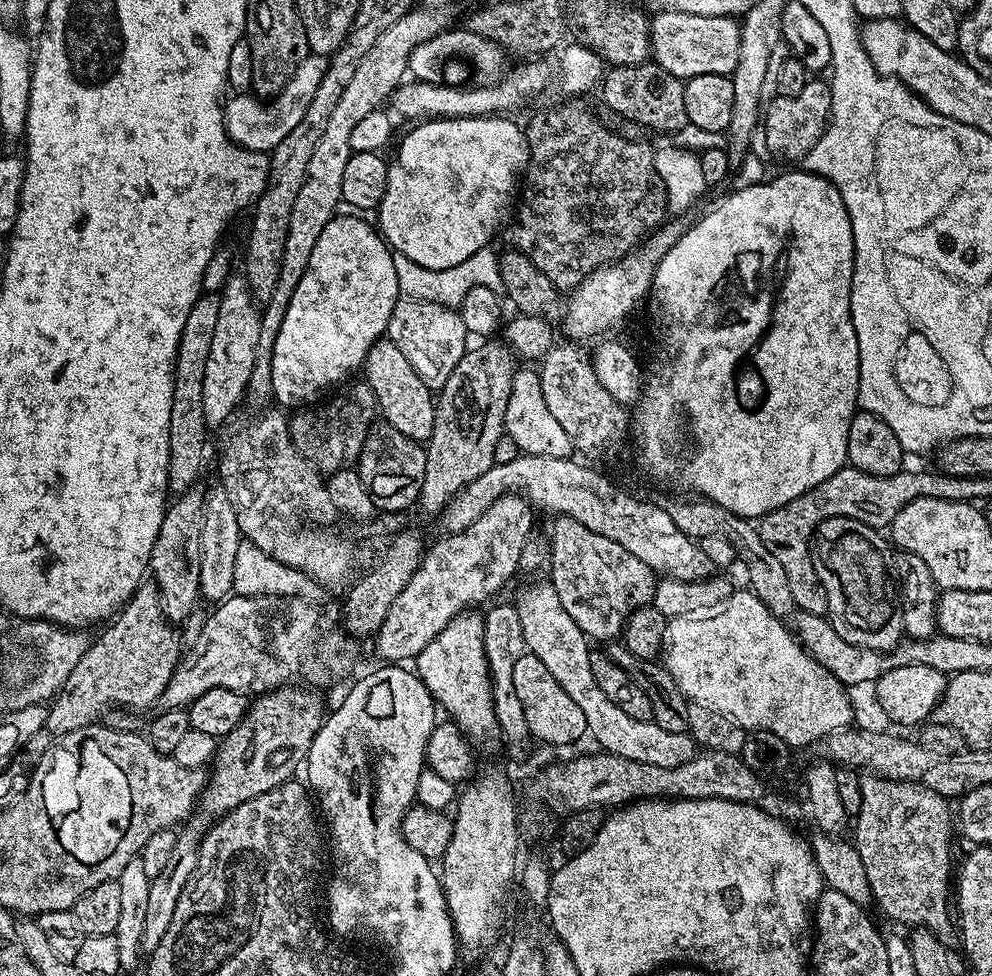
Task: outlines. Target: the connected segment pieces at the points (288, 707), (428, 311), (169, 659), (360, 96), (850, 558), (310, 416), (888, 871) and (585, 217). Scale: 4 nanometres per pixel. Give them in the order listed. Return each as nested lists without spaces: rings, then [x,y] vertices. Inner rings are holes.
[[[300,686],[273,688],[257,695],[249,703],[242,722],[238,722],[238,726],[234,726],[234,730],[230,730],[230,734],[219,741],[206,787],[200,793],[198,814],[193,815],[179,829],[174,851],[170,853],[165,869],[162,874],[158,874],[158,878],[151,880],[146,924],[141,940],[145,953],[158,950],[158,942],[162,942],[166,930],[170,930],[170,922],[174,922],[174,906],[178,906],[178,898],[182,898],[182,890],[194,874],[200,841],[210,825],[230,810],[242,806],[242,802],[250,802],[250,798],[258,798],[258,794],[266,794],[266,790],[274,790],[278,785],[293,779],[297,775],[296,767],[299,764],[301,767],[307,761],[314,734],[318,734],[324,723],[326,707],[320,701],[319,691],[308,686],[296,687]]]
[[[397,300],[390,314],[386,336],[394,342],[394,346],[398,346],[398,350],[402,350],[402,354],[406,354],[410,366],[414,366],[414,374],[418,374],[418,378],[422,378],[422,382],[433,390],[439,390],[446,378],[454,374],[454,366],[458,366],[470,344],[459,311],[429,300]]]
[[[155,583],[140,584],[136,593],[105,627],[108,629],[89,643],[86,654],[51,701],[47,730],[36,735],[35,747],[47,749],[57,736],[88,727],[99,721],[107,708],[132,710],[128,708],[148,708],[155,700],[157,703],[163,697],[182,655],[181,633],[171,627],[175,628],[164,614]]]
[[[417,6],[402,18],[398,18],[398,22],[394,22],[394,26],[390,26],[390,30],[378,34],[378,42],[374,42],[374,46],[370,46],[370,50],[362,58],[362,62],[358,62],[358,66],[354,70],[354,78],[350,78],[350,82],[342,90],[342,98],[338,98],[338,106],[334,106],[334,114],[330,114],[330,118],[326,122],[326,130],[322,130],[322,139],[317,143],[314,154],[306,166],[306,178],[302,182],[302,190],[298,190],[298,198],[294,198],[294,206],[290,210],[290,226],[286,230],[286,246],[280,263],[278,282],[274,286],[272,297],[266,301],[262,308],[260,337],[256,347],[254,370],[250,374],[250,382],[246,393],[249,401],[252,399],[257,400],[260,404],[269,403],[272,394],[272,347],[274,346],[274,338],[278,338],[282,318],[286,318],[286,306],[290,306],[290,298],[294,294],[298,282],[302,282],[302,274],[308,269],[310,250],[314,250],[314,242],[318,242],[318,234],[322,234],[326,222],[330,222],[332,217],[337,215],[339,208],[336,207],[341,207],[342,173],[346,171],[346,162],[353,153],[350,146],[350,130],[354,130],[354,126],[360,124],[366,114],[377,111],[383,105],[380,103],[383,100],[385,103],[392,93],[401,84],[405,83],[406,77],[409,75],[408,59],[414,50],[414,46],[434,38],[439,32],[443,32],[449,27],[450,21],[448,21],[446,13],[448,12],[437,10],[435,7]]]
[[[826,518],[822,521],[820,525],[816,527],[816,533],[812,535],[812,565],[814,570],[818,574],[818,578],[822,582],[822,590],[826,590],[826,602],[828,603],[827,617],[832,621],[834,630],[842,638],[846,638],[846,642],[850,642],[854,646],[859,648],[869,648],[875,652],[891,652],[897,644],[901,643],[905,639],[906,633],[904,630],[904,623],[902,622],[902,610],[900,586],[895,575],[888,576],[888,568],[890,572],[890,556],[888,560],[888,548],[890,549],[890,544],[887,539],[884,540],[877,529],[866,526],[862,522],[858,522],[854,518]]]
[[[363,382],[351,384],[340,390],[345,390],[345,392],[337,391],[335,393],[337,396],[333,400],[328,400],[317,408],[304,406],[293,411],[288,421],[288,429],[294,446],[301,456],[324,474],[331,474],[340,468],[355,465],[360,458],[362,446],[366,442],[366,434],[372,429],[378,416],[376,399],[370,386]]]
[[[875,774],[861,775],[860,785],[862,810],[854,818],[854,843],[862,858],[862,866],[866,866],[866,878],[870,878],[875,907],[880,907],[890,919],[908,924],[909,929],[929,929],[940,941],[951,943],[956,936],[951,898],[954,860],[952,864],[950,848],[952,832],[954,836],[954,814],[950,812],[947,797],[920,783],[887,780]]]
[[[580,104],[548,108],[526,124],[526,131],[528,168],[518,192],[511,247],[530,258],[557,290],[573,290],[592,271],[620,260],[665,223],[668,195],[658,170],[654,170],[653,145],[619,131],[611,132],[590,109]]]

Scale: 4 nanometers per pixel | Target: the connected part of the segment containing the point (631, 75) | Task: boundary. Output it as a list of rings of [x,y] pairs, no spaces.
[[[654,62],[609,67],[602,77],[603,88],[605,106],[610,111],[625,116],[623,118],[625,121],[641,129],[653,128],[656,132],[680,132],[683,128],[689,127],[686,118],[684,81],[662,70]]]

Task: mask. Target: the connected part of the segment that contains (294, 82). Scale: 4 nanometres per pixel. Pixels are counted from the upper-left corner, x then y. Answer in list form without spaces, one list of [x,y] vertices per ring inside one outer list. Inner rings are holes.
[[[310,52],[306,59],[299,63],[298,69],[291,75],[283,90],[270,101],[264,101],[253,93],[235,93],[225,101],[224,125],[228,137],[241,149],[252,149],[255,152],[269,153],[298,126],[299,119],[306,114],[306,109],[313,101],[317,88],[328,69],[328,56]]]

